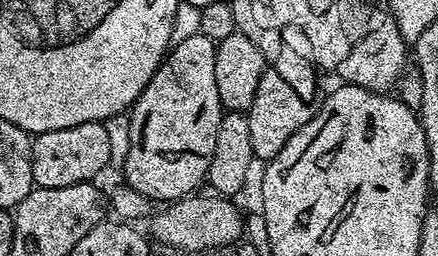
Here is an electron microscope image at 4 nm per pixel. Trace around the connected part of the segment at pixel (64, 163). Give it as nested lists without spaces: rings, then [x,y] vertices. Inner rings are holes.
[[[102,121],[77,123],[77,127],[61,127],[61,131],[45,131],[34,134],[31,142],[31,166],[35,185],[41,189],[49,187],[73,187],[77,183],[94,182],[95,176],[111,161],[111,133]]]

